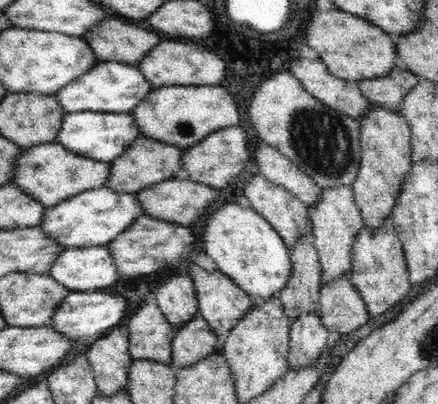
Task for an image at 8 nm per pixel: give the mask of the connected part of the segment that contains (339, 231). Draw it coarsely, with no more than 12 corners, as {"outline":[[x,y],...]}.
{"outline":[[353,186],[307,206],[324,282],[348,276],[365,225]]}

